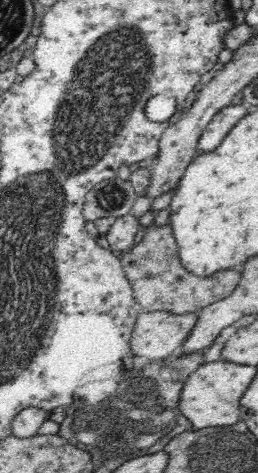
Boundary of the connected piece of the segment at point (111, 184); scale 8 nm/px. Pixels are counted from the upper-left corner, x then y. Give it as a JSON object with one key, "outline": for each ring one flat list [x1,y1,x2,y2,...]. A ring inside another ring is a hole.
{"outline":[[118,176,102,180,86,194,83,217,88,222,111,217,115,220,130,212,136,198,136,191,128,180]]}

